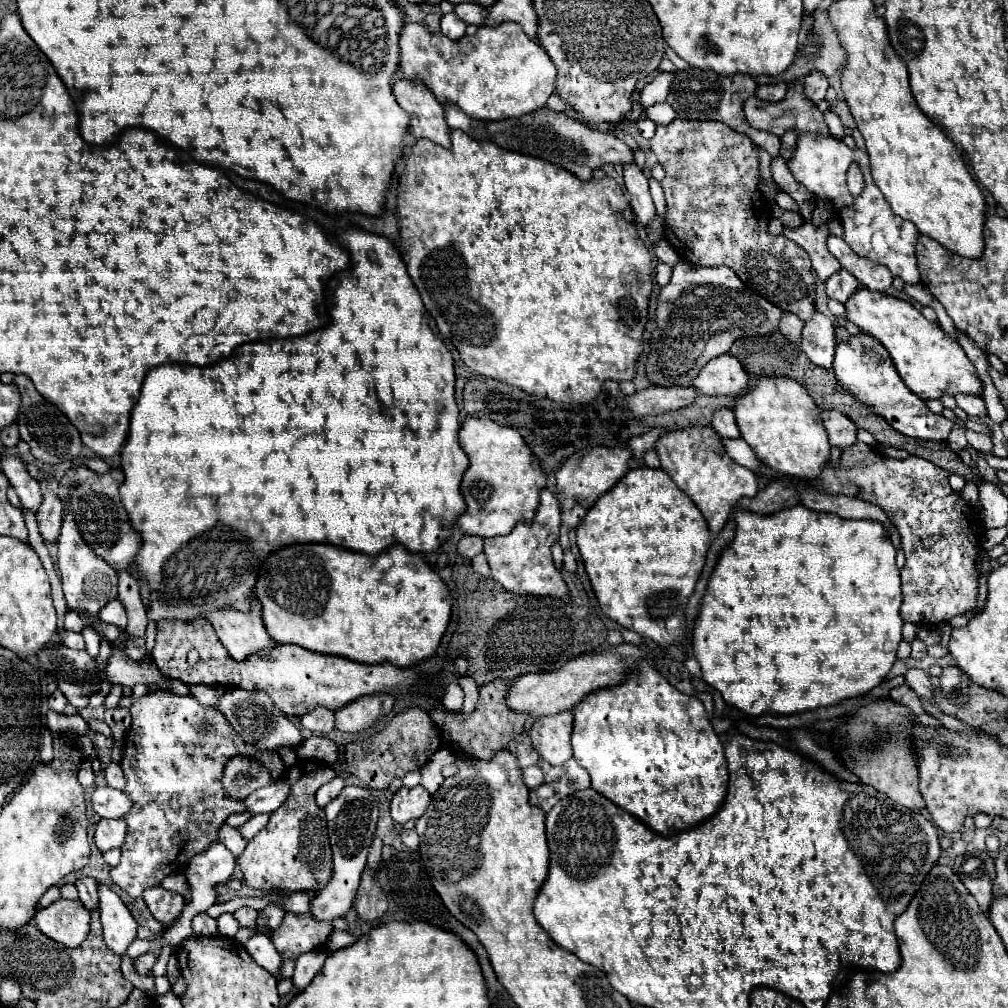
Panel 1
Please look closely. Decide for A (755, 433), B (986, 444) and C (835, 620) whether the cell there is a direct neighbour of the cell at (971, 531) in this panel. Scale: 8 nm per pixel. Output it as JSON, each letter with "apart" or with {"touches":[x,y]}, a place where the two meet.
{"A":{"touches":[819,475]},"B":"apart","C":{"touches":[902,597]}}

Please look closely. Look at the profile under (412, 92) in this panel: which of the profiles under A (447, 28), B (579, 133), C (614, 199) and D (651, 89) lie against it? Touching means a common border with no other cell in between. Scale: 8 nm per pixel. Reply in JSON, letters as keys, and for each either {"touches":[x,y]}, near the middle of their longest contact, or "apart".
{"A":"apart","B":{"touches":[445,119]},"C":{"touches":[437,143]},"D":"apart"}

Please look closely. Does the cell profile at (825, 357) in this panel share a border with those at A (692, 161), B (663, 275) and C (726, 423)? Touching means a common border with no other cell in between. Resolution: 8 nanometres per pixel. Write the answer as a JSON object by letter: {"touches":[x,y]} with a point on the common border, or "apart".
{"A":{"touches":[810,316]},"B":"apart","C":"apart"}

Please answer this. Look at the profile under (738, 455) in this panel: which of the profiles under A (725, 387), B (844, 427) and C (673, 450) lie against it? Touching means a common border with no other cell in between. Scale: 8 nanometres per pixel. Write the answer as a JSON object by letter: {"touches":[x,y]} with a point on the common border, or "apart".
{"A":"apart","B":"apart","C":{"touches":[733,459]}}

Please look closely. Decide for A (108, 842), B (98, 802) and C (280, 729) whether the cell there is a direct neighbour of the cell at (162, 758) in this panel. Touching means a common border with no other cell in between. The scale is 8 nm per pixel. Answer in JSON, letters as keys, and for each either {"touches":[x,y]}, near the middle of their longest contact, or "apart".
{"A":{"touches":[126,832]},"B":{"touches":[129,802]},"C":{"touches":[232,726]}}

